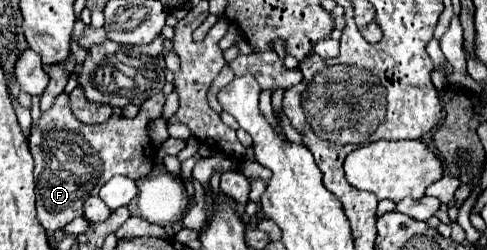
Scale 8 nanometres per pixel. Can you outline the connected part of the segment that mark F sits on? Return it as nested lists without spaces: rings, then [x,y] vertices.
[[[60,94],[54,100],[54,106],[46,110],[38,122],[30,128],[30,152],[34,156],[34,180],[36,180],[36,210],[38,220],[46,232],[56,232],[72,218],[82,216],[82,202],[88,196],[96,196],[98,190],[116,174],[128,178],[144,178],[150,174],[152,164],[156,162],[156,150],[152,148],[150,138],[146,138],[146,122],[150,116],[140,108],[136,118],[112,116],[108,122],[98,126],[86,126],[78,122],[70,110],[70,98]]]

